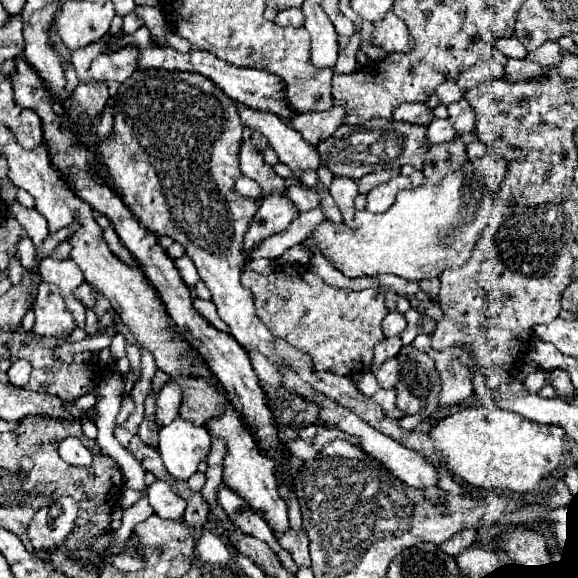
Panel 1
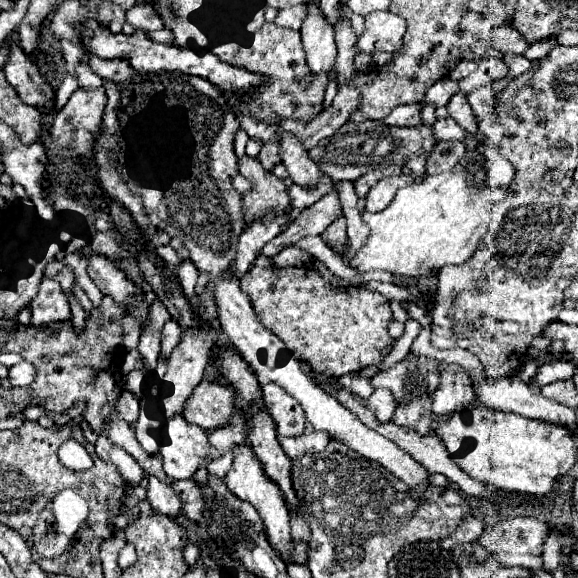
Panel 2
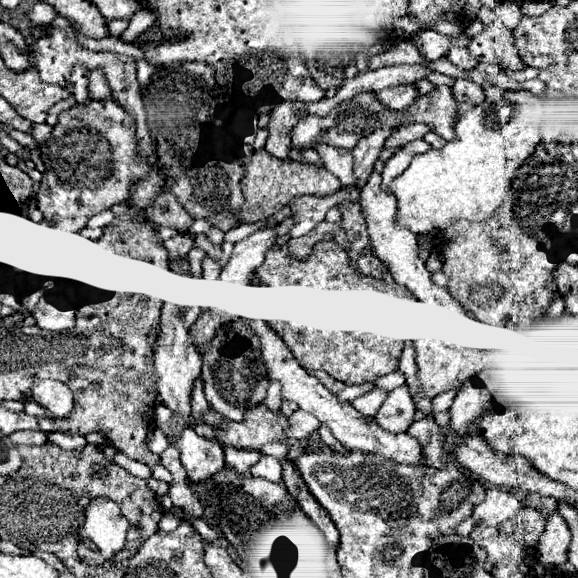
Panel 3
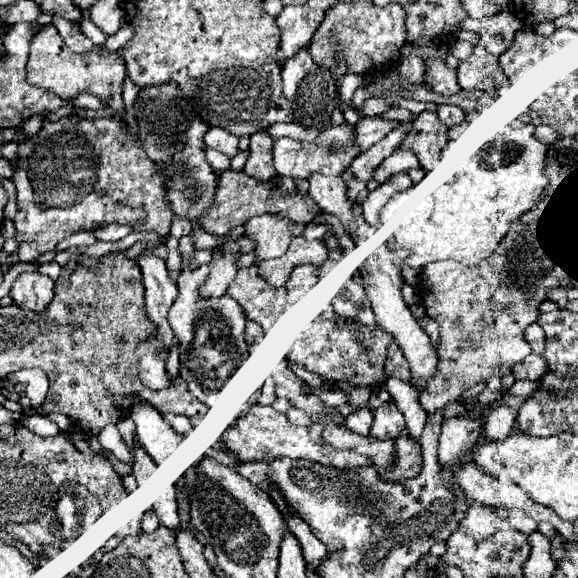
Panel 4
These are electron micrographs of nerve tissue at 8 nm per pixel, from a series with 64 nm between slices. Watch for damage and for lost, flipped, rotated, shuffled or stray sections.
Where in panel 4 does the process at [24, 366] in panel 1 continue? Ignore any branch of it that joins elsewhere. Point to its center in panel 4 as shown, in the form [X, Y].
[35, 382]

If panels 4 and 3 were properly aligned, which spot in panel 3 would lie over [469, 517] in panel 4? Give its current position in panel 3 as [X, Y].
[486, 497]

